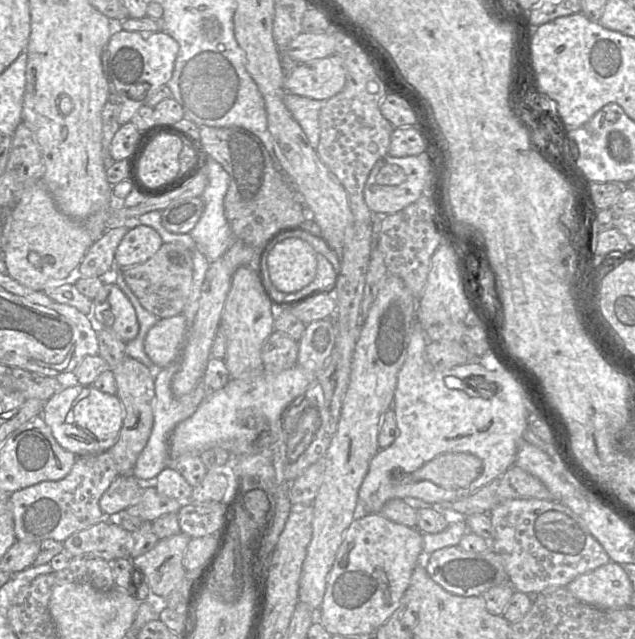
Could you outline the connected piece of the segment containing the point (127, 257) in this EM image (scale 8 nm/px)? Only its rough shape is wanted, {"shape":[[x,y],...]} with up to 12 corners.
{"shape":[[132,224],[115,251],[115,268],[146,262],[163,244]]}

